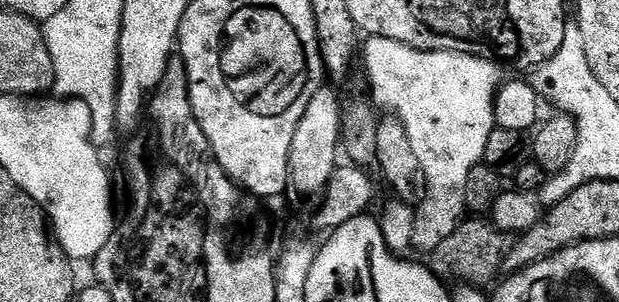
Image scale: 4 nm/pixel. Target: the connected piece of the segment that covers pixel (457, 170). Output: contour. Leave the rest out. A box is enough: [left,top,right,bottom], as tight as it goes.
[360,35,500,253]

